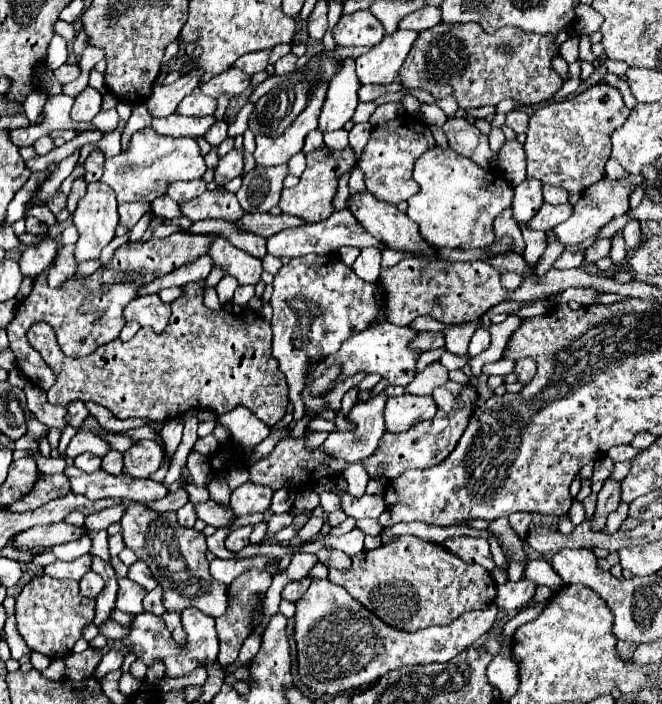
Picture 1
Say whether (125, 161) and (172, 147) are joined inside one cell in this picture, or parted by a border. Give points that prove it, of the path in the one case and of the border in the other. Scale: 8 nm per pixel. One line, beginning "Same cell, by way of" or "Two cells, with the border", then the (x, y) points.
Same cell, by way of (148, 155)

